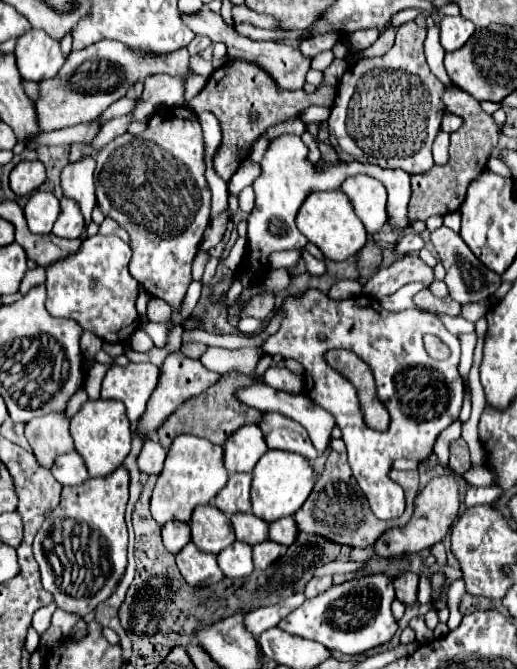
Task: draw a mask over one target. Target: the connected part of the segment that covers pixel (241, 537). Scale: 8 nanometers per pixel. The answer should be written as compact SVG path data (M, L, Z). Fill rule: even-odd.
M236 513L230 517L236 539L248 545L256 545L268 539L268 523L256 517L254 513Z

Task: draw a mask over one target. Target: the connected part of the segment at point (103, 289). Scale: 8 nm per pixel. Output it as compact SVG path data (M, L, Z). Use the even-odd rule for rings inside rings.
M94 235L86 237L76 253L66 255L64 259L58 259L48 265L46 269L46 287L48 287L48 299L46 299L46 309L54 317L66 317L78 321L86 331L92 331L98 335L102 341L108 343L124 343L130 339L130 335L138 329L138 313L136 313L136 295L138 295L138 283L136 279L128 273L128 261L130 261L130 247L124 243L120 237L110 235ZM90 281L96 281L94 287L90 287Z

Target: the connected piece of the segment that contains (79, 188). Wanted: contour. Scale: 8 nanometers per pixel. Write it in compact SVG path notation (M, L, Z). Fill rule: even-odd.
M82 157L80 161L66 165L64 171L62 171L64 195L80 201L80 209L84 209L86 225L90 223L90 213L96 205L94 169L96 169L94 157Z

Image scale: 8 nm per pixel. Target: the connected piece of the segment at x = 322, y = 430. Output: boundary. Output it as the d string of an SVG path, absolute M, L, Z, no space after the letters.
M252 385L242 389L238 395L246 405L256 407L260 411L276 411L294 421L298 421L310 435L314 447L322 453L328 445L330 431L336 425L334 417L322 407L314 405L306 395L290 395L284 391L276 391L272 387Z

